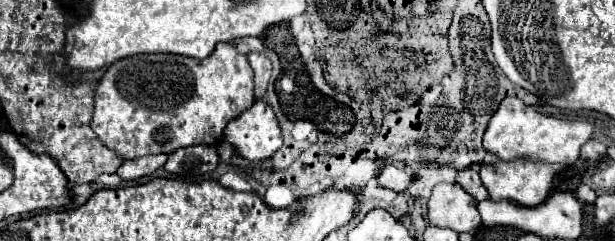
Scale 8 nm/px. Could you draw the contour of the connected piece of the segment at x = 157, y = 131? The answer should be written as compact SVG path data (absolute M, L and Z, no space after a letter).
M219 42L213 54L205 60L189 60L175 54L135 54L117 60L105 70L103 78L99 80L99 86L95 88L91 128L103 146L123 156L123 160L135 160L151 154L171 154L179 148L197 144L215 146L223 140L225 126L253 102L253 70L247 62L247 56L239 54L229 42Z

